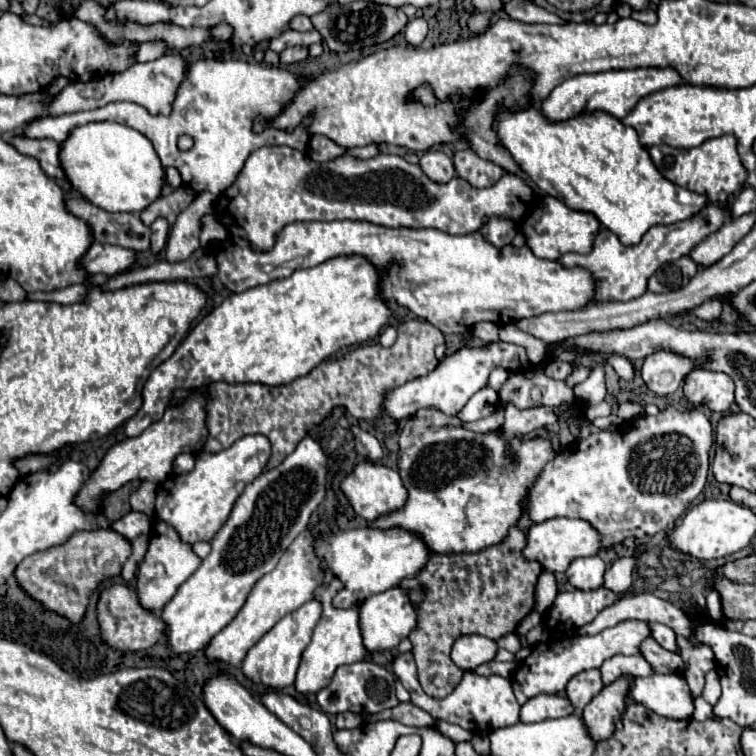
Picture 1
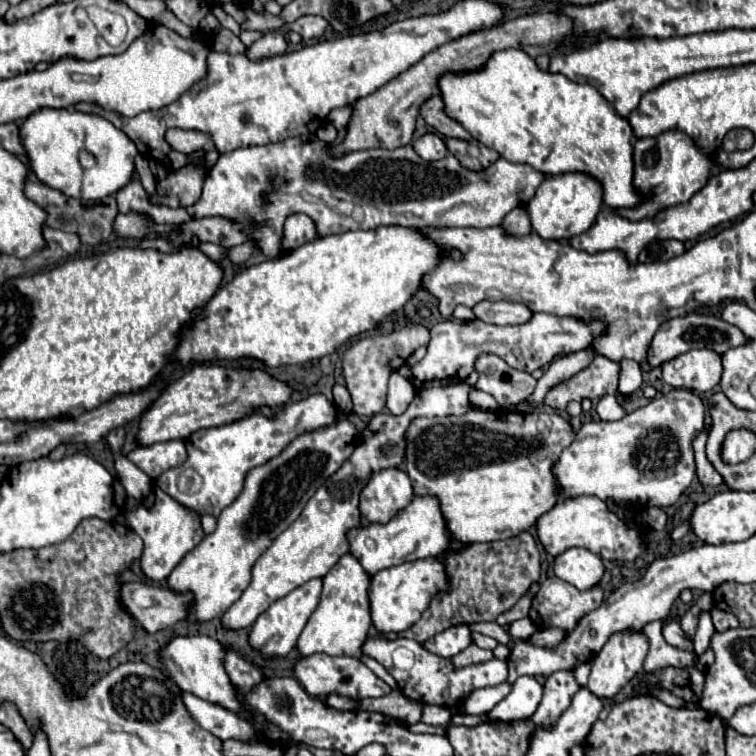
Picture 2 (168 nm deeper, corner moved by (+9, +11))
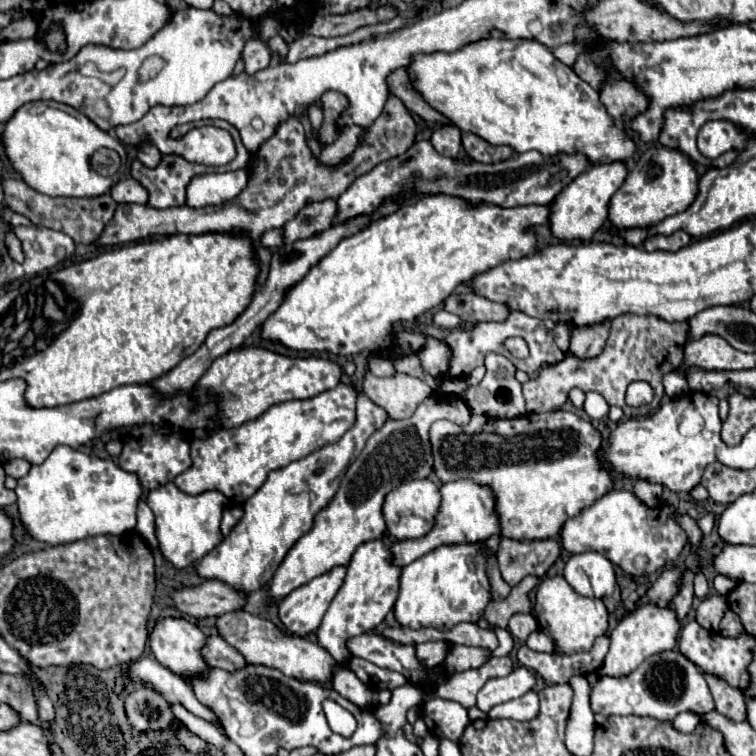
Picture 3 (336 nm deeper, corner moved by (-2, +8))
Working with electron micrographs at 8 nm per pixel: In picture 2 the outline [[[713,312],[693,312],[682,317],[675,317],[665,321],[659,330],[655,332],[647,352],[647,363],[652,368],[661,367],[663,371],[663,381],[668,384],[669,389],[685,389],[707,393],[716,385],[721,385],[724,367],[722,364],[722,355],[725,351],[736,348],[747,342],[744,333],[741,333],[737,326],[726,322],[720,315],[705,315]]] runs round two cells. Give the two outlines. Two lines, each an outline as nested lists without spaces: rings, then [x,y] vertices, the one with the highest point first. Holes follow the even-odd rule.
[[[693,312],[665,321],[655,332],[649,345],[646,361],[649,366],[652,368],[661,367],[663,363],[669,362],[693,349],[710,349],[722,356],[725,351],[747,342],[744,333],[741,333],[737,326],[729,324],[718,314],[715,314],[715,317],[705,315],[708,313],[713,312]]]
[[[693,349],[687,351],[687,353],[663,363],[661,370],[663,371],[662,380],[668,384],[669,389],[685,389],[699,393],[707,393],[707,391],[711,391],[716,385],[721,385],[724,374],[722,356],[710,349]]]

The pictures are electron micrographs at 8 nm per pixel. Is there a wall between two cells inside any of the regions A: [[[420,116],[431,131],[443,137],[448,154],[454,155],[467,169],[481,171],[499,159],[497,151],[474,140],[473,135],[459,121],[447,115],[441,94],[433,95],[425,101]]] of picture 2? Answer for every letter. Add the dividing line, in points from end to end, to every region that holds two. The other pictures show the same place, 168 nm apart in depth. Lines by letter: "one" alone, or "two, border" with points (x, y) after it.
A: two, border (443, 138), (456, 137), (463, 140), (473, 140)

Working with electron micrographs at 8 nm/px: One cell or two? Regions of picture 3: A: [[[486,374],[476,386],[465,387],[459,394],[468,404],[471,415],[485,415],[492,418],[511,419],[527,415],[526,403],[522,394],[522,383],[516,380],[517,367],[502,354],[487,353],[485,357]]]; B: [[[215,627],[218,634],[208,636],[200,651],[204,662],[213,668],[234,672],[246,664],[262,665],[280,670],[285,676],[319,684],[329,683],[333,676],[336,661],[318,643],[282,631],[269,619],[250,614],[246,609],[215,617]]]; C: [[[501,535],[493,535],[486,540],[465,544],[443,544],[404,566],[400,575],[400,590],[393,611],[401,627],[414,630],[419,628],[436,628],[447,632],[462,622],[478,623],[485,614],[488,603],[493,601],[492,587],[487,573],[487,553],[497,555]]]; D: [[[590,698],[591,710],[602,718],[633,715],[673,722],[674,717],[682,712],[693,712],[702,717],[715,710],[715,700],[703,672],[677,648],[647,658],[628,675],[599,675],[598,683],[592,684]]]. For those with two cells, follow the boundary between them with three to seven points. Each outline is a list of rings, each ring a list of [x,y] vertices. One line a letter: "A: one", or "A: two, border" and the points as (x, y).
A: one
B: two, border (217, 634), (227, 641), (247, 663)
C: one
D: one

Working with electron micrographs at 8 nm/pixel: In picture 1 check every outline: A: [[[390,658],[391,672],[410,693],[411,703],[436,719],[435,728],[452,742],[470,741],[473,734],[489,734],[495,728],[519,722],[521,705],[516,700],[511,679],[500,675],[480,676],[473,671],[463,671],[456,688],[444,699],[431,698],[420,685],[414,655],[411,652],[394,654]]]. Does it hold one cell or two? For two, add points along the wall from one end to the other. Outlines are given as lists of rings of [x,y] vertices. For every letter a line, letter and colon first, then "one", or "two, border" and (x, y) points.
A: two, border (436, 721), (443, 719), (456, 723), (473, 733)

